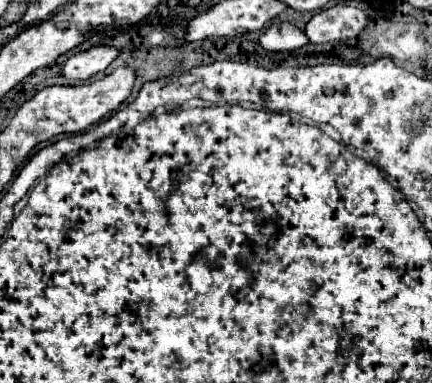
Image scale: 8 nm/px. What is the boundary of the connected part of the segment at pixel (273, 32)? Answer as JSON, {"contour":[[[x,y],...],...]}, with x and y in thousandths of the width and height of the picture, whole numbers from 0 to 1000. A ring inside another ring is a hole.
{"contour":[[[657,57],[648,68],[630,63],[602,94],[602,115],[620,136],[671,136],[671,131],[690,131],[704,115],[713,115],[713,94],[694,73]]]}

